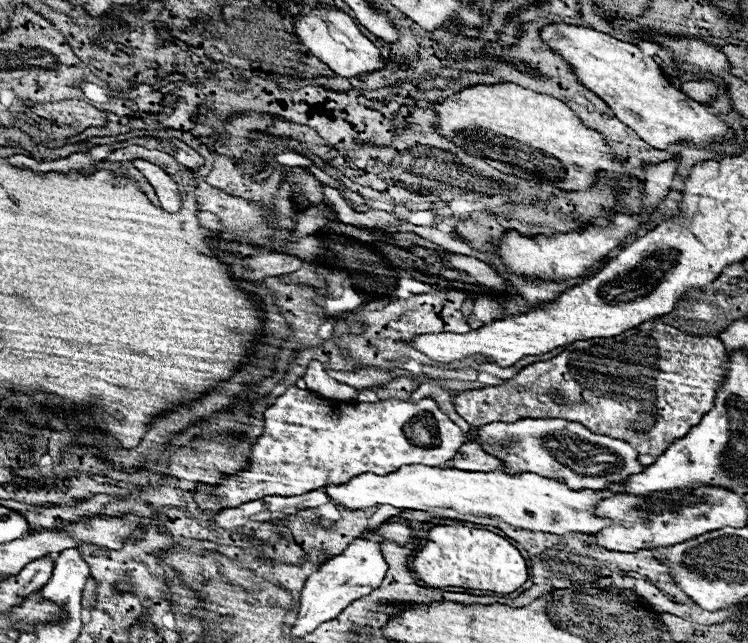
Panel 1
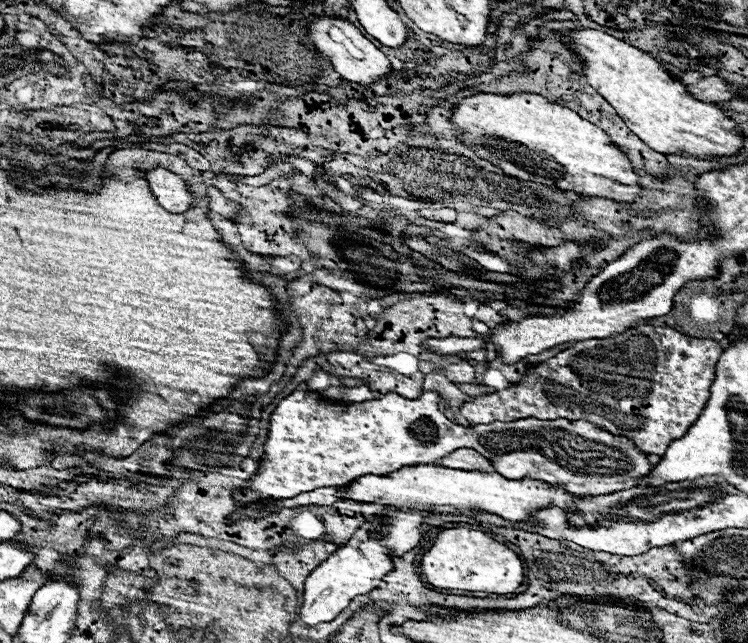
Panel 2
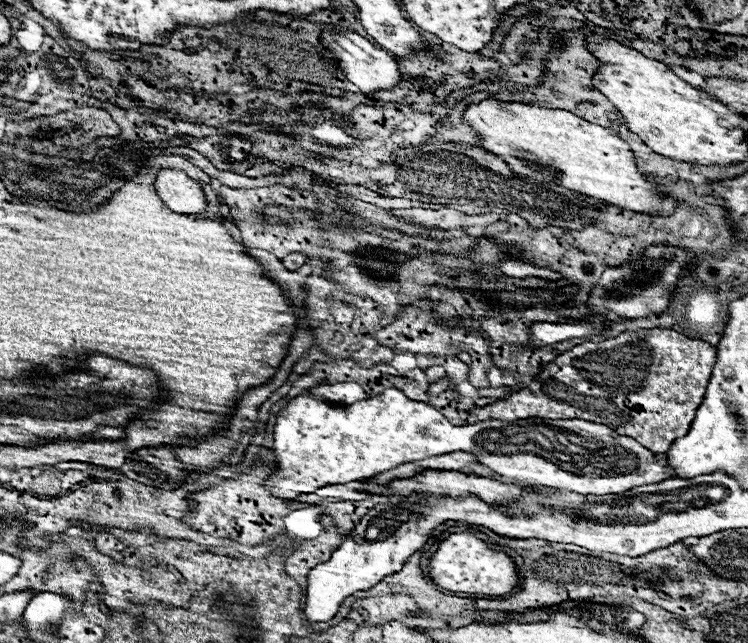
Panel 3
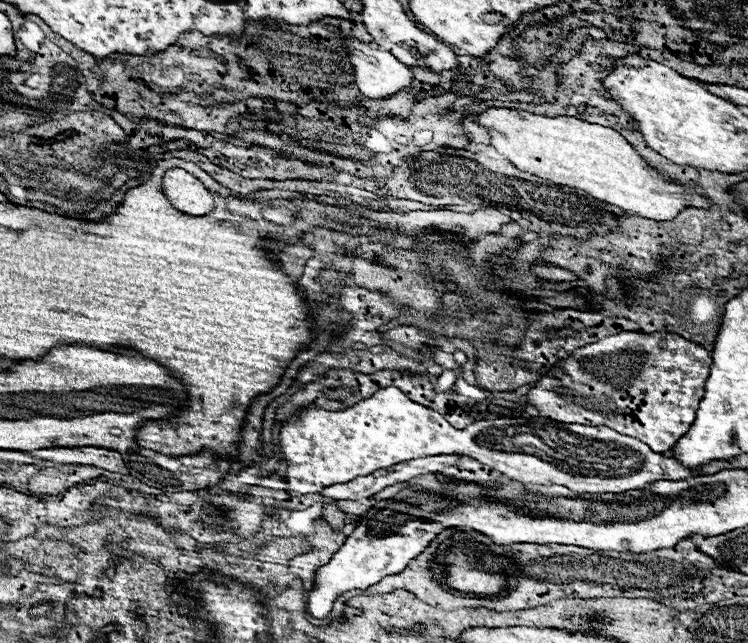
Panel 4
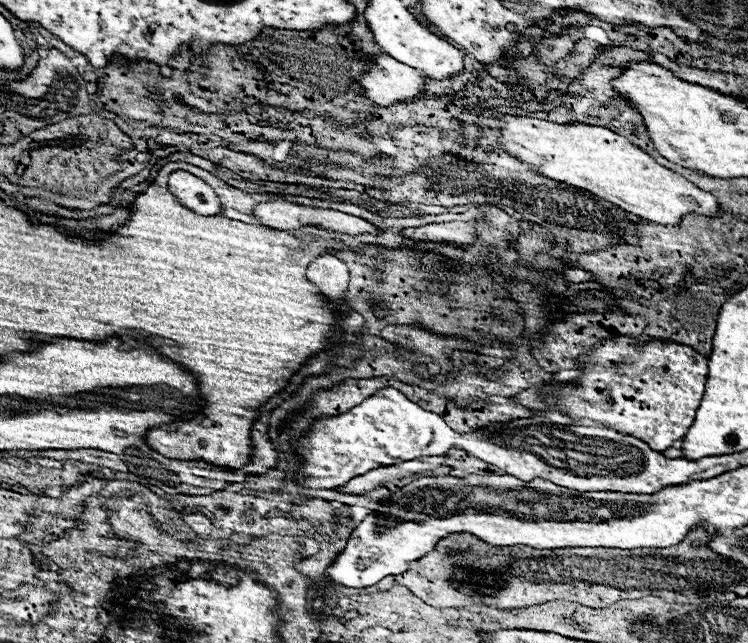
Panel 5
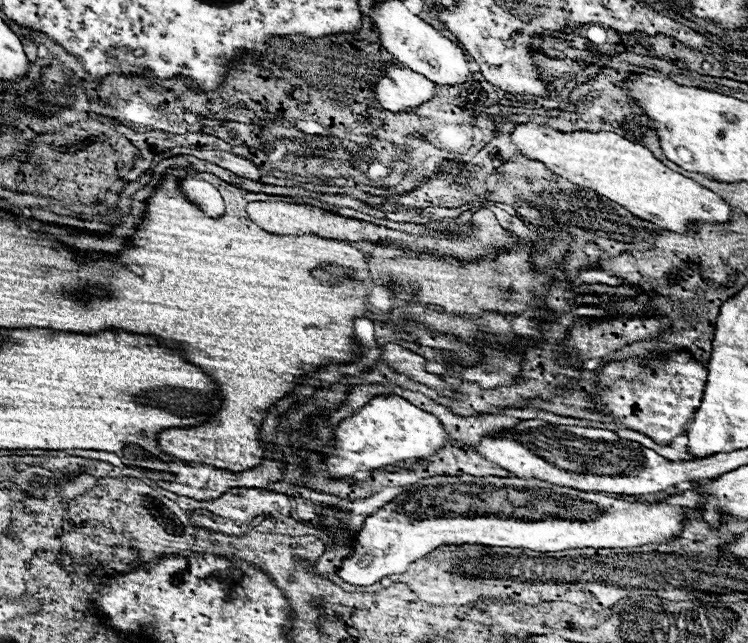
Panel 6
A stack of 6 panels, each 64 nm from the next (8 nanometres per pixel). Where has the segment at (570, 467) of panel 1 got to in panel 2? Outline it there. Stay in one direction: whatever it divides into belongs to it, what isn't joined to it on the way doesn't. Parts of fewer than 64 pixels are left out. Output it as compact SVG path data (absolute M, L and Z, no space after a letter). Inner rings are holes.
M294 390L270 416L270 434L264 444L266 456L260 460L260 474L250 480L252 492L236 494L234 498L238 502L254 502L258 498L286 500L324 486L346 486L366 474L386 476L402 466L432 464L458 448L480 452L508 480L530 476L582 496L634 488L638 478L654 470L654 464L646 458L648 454L638 452L632 440L612 436L586 420L542 422L538 418L522 418L516 422L458 426L438 410L436 402L436 390L428 390L418 400L388 392L376 400L352 404L332 404L316 392ZM522 456L526 468L528 462L538 464L534 466L536 474L522 474Z

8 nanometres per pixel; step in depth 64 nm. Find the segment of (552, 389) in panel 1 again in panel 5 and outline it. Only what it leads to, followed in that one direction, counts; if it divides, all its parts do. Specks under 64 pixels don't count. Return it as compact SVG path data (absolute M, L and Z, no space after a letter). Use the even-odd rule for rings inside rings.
M620 336L616 340L602 340L590 356L580 356L580 362L584 364L580 368L580 376L576 378L576 384L566 382L548 382L548 386L556 386L558 394L556 398L544 396L544 400L550 406L560 408L566 412L564 416L572 420L594 420L600 424L608 424L610 428L632 434L640 440L644 440L652 450L666 450L672 446L674 440L682 438L688 428L694 422L694 412L700 406L704 384L708 376L708 358L692 350L684 344L674 342L648 342L648 344L636 344L636 338Z

